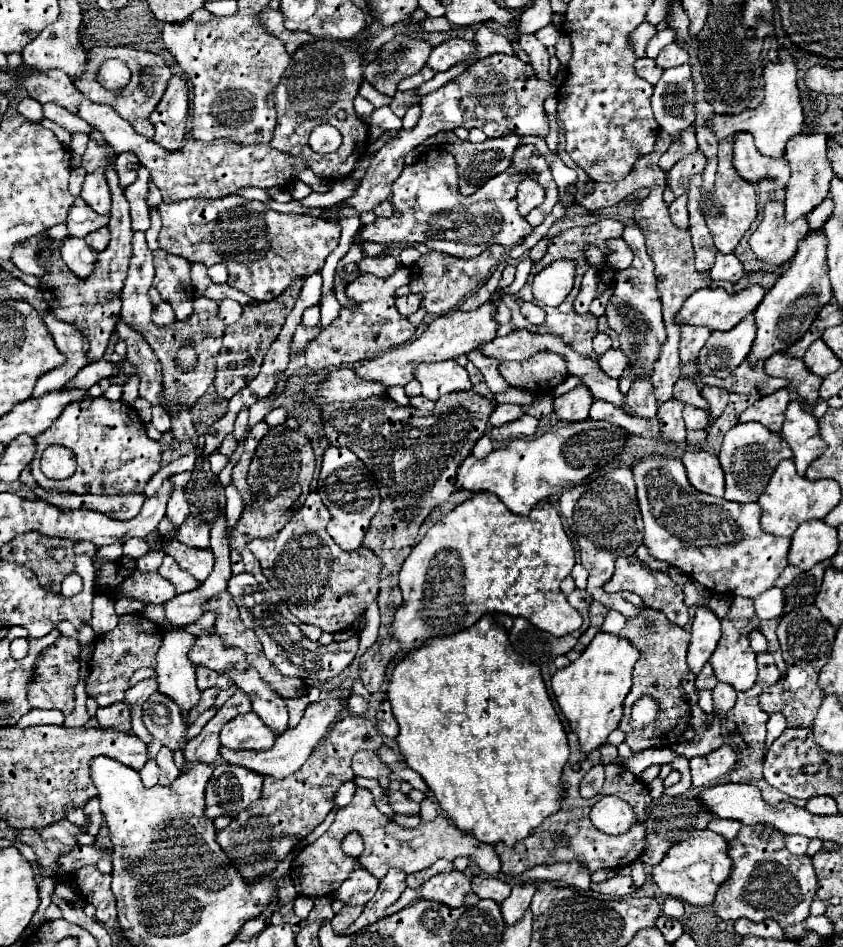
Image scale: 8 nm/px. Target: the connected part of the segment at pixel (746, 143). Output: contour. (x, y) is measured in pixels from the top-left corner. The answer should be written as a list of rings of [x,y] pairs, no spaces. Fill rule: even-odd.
[[[742,132],[734,138],[734,166],[746,182],[754,184],[770,176],[778,184],[778,188],[784,188],[788,184],[790,172],[784,156],[780,160],[768,160],[766,156],[760,156],[760,152],[756,152],[752,136]]]

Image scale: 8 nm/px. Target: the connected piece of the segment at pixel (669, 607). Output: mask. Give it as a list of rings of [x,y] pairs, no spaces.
[[[636,554],[616,560],[616,572],[604,584],[604,592],[624,592],[624,590],[642,596],[644,606],[662,610],[670,622],[672,610],[684,608],[682,616],[686,616],[688,612],[684,604],[682,586],[678,586],[666,572],[650,570]]]

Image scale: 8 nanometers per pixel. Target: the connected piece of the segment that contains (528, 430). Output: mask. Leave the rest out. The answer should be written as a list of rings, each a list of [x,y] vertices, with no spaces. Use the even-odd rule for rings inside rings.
[[[524,414],[522,418],[518,420],[512,420],[500,428],[492,428],[490,430],[490,438],[496,440],[496,442],[508,442],[512,438],[518,438],[518,436],[532,436],[538,428],[538,420],[534,416],[528,416]]]

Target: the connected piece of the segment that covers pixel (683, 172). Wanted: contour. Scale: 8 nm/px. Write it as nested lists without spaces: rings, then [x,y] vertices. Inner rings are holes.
[[[698,150],[696,154],[680,160],[674,164],[674,168],[666,174],[666,186],[674,192],[674,196],[682,196],[688,186],[688,178],[696,172],[702,172],[706,166],[704,154]]]

